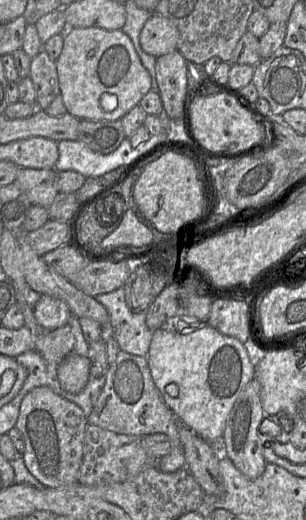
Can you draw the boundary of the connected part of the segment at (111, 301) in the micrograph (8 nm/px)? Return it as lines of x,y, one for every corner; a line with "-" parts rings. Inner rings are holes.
123,286
94,299
108,312
113,337
119,349
132,355
146,357
152,333
146,325
147,312
133,313
125,302

